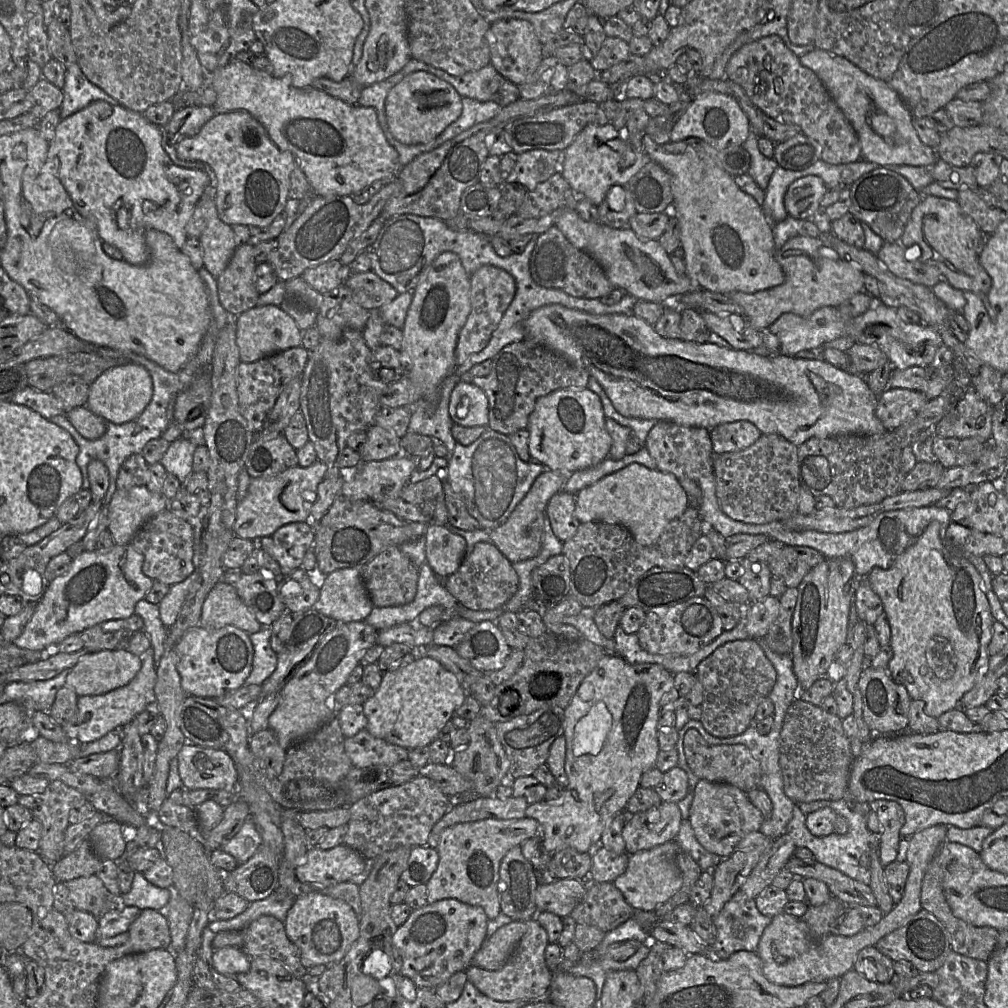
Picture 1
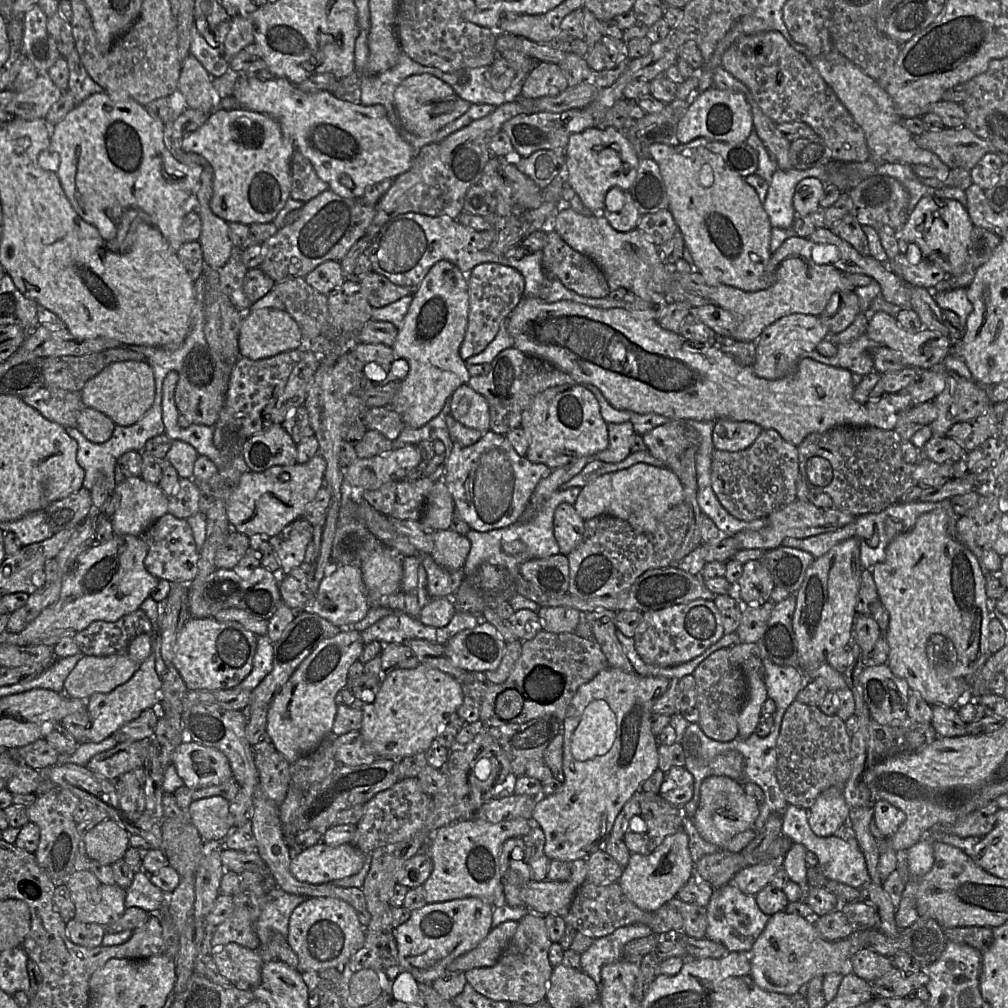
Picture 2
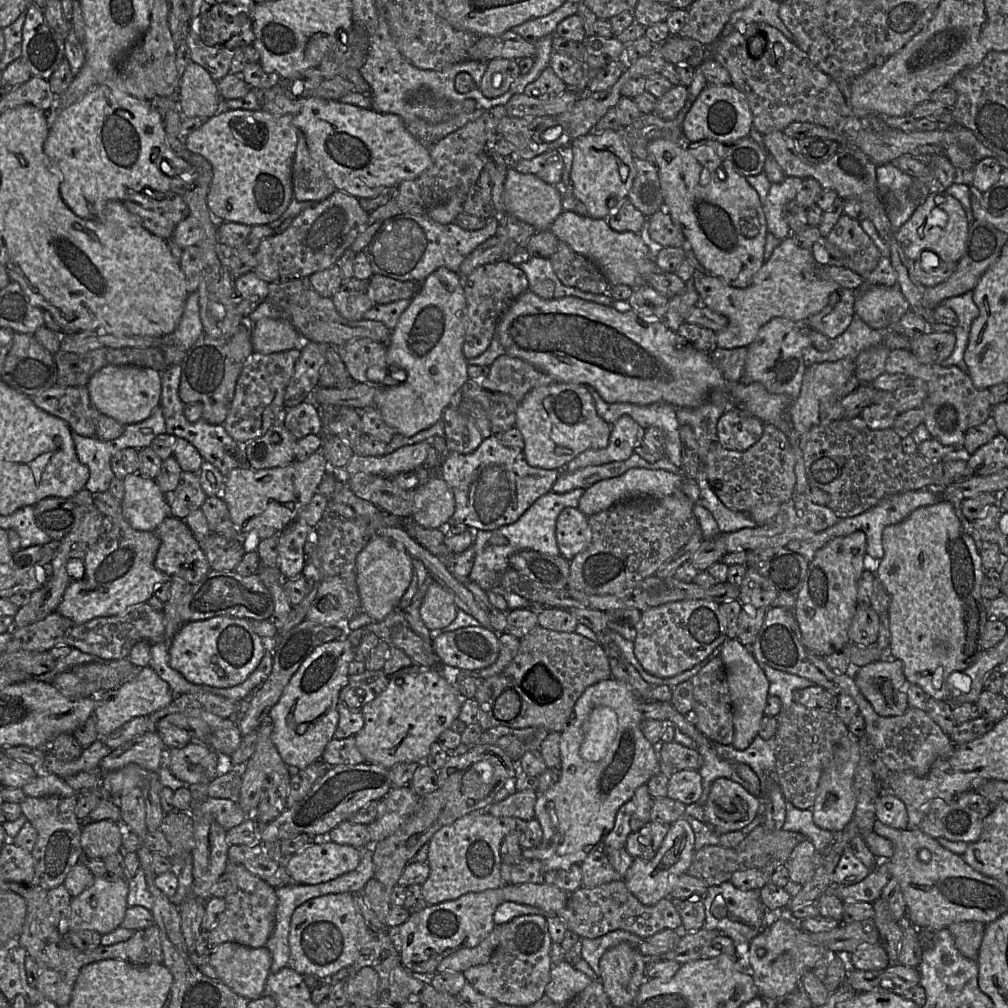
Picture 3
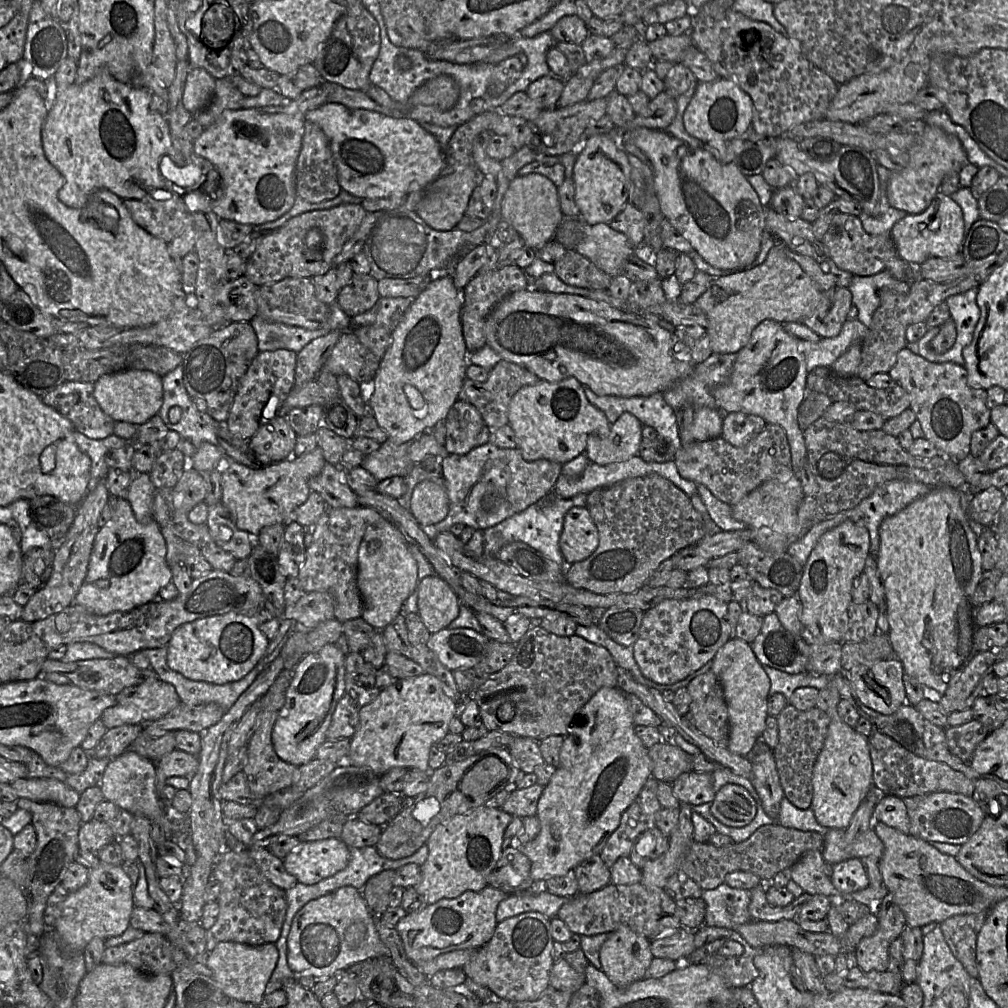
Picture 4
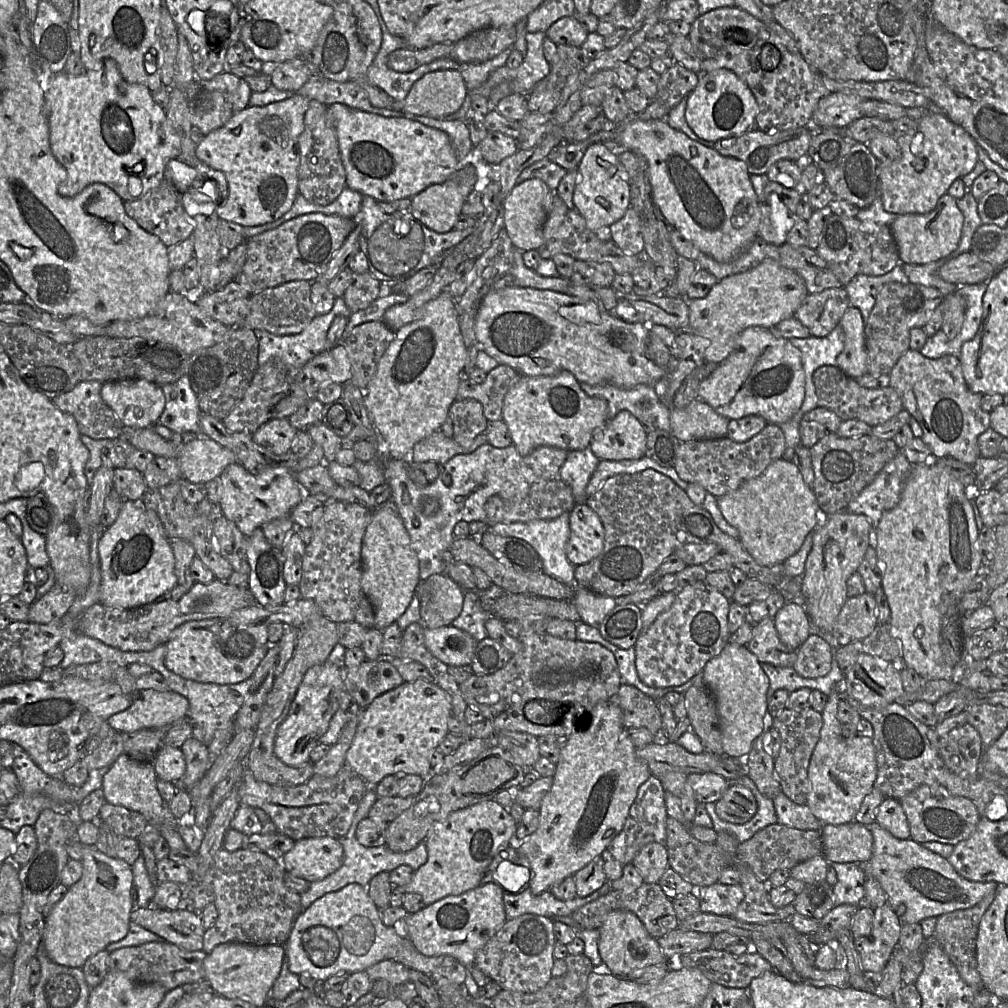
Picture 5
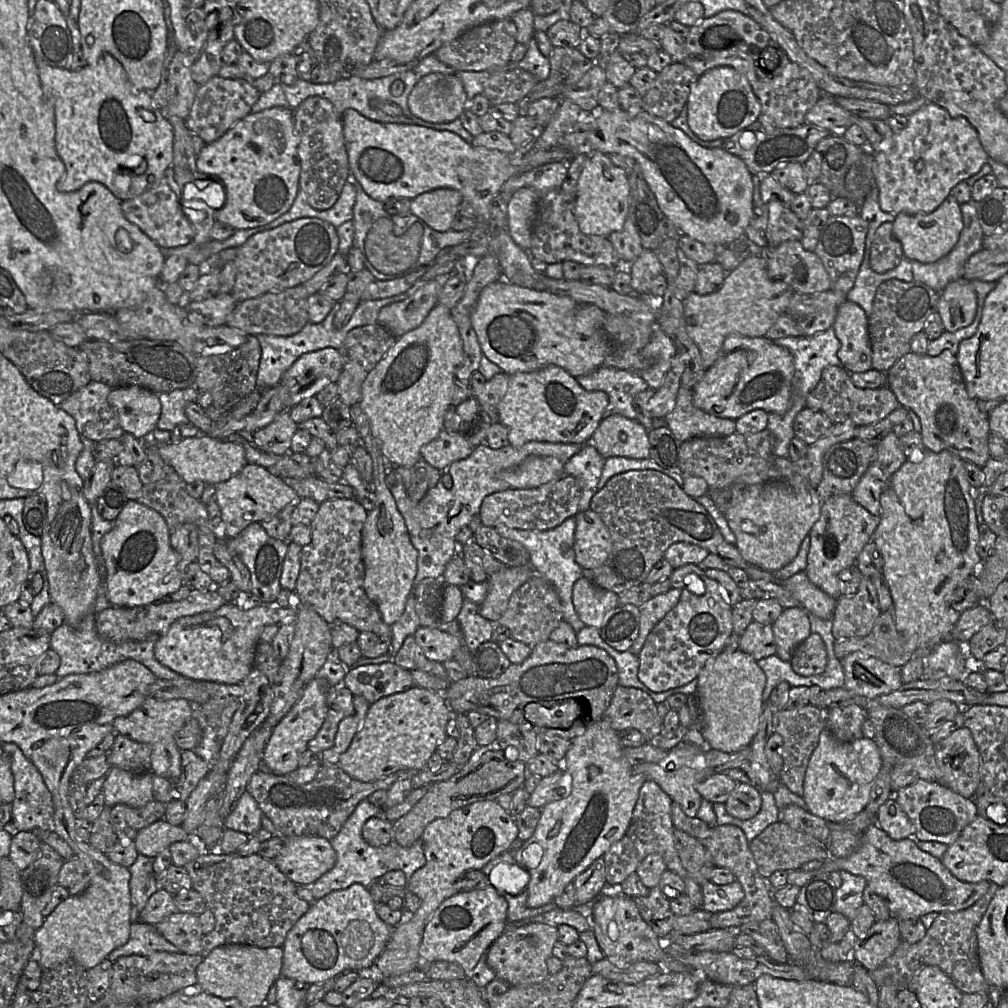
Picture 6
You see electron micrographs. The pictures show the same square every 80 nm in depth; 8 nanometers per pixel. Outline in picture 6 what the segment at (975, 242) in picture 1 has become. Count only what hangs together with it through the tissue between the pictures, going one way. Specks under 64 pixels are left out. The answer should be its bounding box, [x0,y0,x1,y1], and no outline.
[892,194,963,263]

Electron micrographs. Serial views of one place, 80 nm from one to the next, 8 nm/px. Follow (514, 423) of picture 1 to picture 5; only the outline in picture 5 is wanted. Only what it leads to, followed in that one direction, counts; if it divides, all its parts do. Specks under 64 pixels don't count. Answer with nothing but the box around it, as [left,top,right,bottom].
[456,364,522,422]

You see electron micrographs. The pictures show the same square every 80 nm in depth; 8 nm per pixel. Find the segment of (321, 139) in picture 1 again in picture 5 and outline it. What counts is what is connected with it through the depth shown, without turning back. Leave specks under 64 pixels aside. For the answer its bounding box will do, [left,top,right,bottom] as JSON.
[327,103,461,201]

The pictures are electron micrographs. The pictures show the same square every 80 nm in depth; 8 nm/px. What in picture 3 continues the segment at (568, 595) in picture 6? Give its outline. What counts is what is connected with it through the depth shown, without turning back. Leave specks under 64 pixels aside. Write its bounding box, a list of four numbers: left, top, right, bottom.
[468,488,585,591]

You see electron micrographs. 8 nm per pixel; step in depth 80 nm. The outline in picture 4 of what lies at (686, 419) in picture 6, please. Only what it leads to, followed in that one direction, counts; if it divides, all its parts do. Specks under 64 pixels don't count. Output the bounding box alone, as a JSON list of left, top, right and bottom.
[681,407,724,445]

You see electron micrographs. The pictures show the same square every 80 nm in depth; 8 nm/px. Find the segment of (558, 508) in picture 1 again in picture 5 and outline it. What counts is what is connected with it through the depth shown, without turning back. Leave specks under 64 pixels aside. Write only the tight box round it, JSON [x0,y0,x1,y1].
[568,504,605,566]

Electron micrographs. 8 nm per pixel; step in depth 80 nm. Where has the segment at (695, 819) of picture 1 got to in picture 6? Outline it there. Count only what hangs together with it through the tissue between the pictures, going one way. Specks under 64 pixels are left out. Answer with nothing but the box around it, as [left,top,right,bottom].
[724,783,762,820]

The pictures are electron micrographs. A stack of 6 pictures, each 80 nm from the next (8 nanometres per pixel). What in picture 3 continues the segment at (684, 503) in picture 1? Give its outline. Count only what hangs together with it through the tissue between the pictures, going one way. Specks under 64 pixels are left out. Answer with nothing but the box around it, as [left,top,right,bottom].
[577,468,682,517]

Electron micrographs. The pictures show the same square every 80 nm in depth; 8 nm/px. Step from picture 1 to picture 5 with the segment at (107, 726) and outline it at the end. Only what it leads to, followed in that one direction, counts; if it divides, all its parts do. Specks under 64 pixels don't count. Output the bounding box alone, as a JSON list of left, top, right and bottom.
[107,689,189,733]

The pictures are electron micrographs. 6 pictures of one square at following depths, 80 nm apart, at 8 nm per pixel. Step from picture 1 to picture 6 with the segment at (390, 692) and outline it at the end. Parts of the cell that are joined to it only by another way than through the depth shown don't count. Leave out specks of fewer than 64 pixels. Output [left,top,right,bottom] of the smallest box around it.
[338,685,452,782]

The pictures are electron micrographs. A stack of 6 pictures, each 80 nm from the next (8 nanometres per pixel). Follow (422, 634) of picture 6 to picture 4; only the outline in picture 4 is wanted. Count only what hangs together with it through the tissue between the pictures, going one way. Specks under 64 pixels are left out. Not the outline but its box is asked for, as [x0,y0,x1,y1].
[428,628,488,670]

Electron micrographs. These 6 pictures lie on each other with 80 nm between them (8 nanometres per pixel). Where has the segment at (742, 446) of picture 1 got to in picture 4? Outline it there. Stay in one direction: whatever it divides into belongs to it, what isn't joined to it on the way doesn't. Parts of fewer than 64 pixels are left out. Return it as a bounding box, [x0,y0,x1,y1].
[720,412,766,447]

